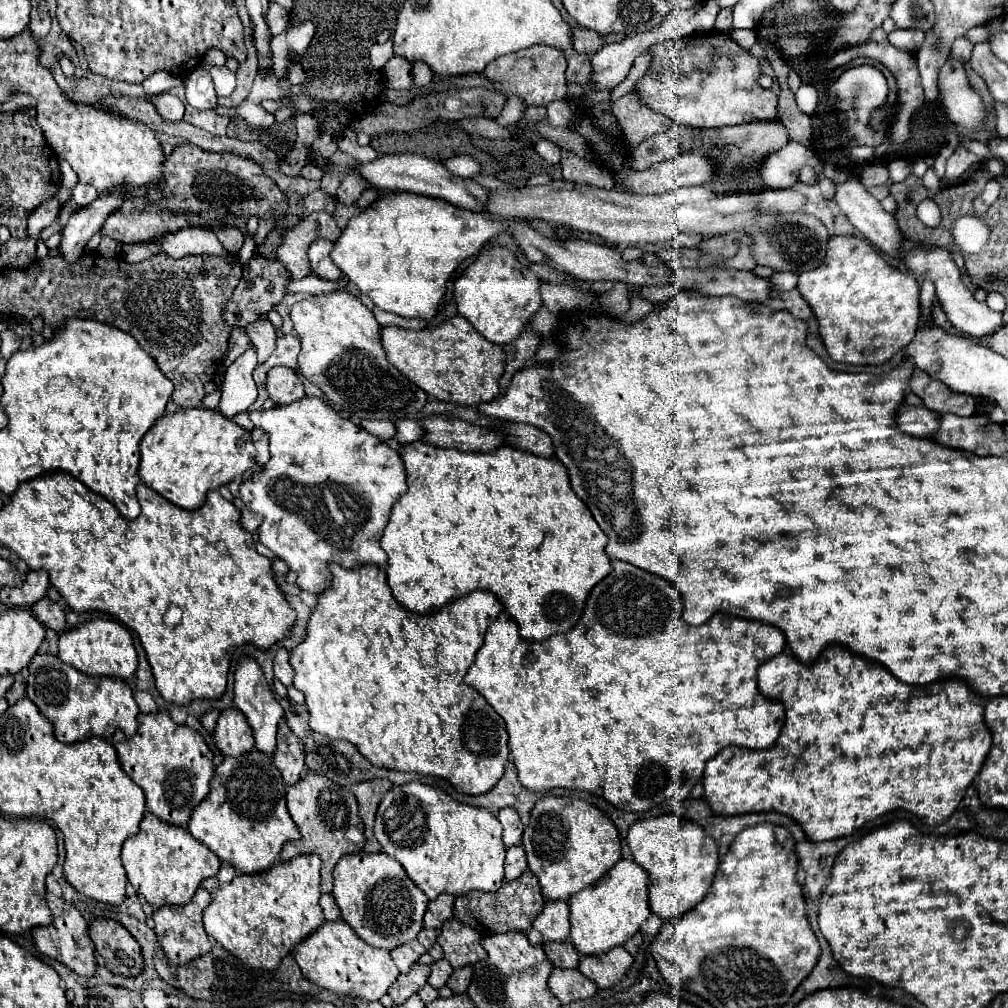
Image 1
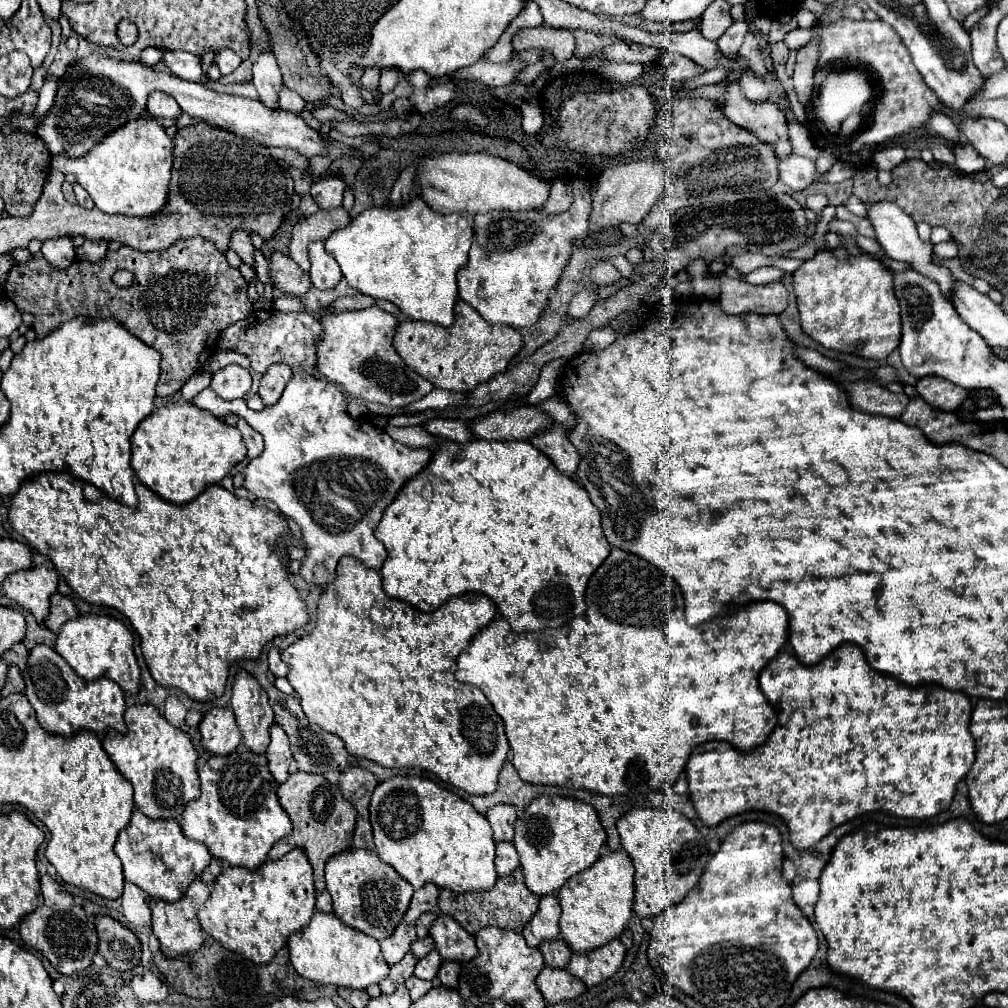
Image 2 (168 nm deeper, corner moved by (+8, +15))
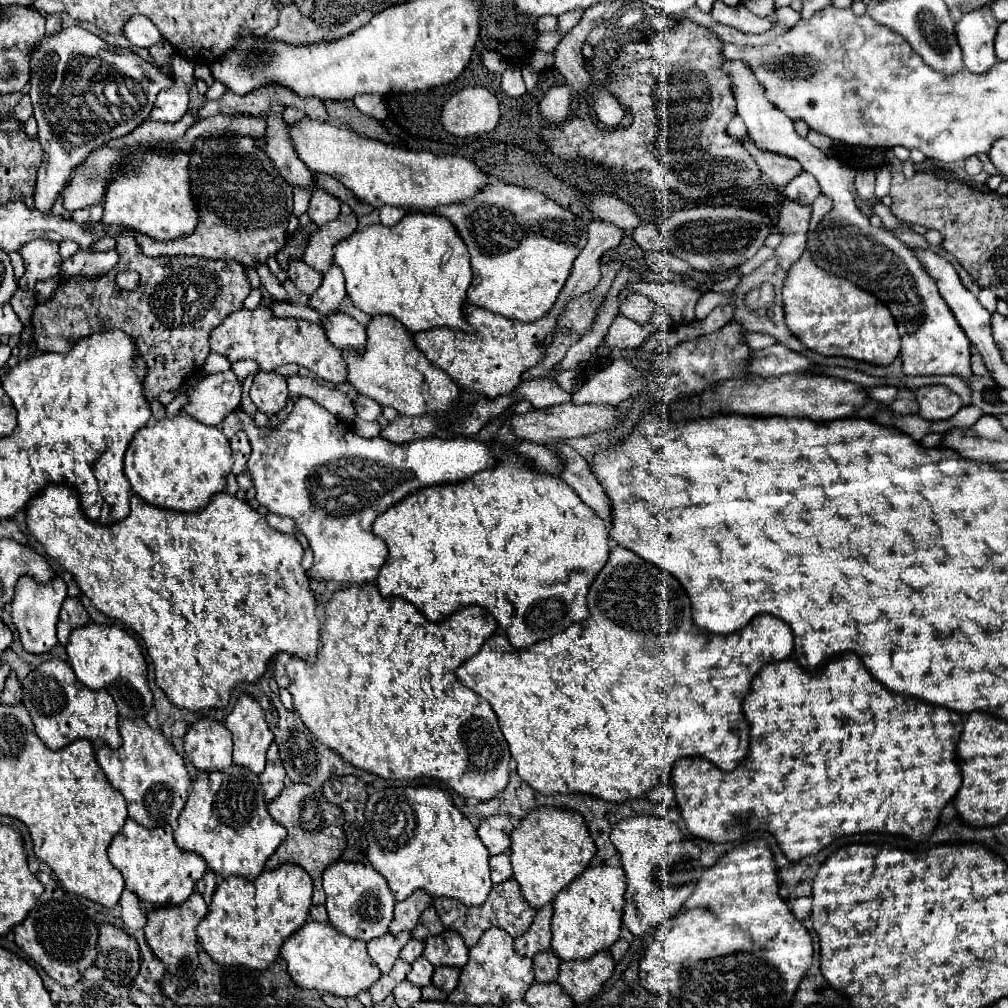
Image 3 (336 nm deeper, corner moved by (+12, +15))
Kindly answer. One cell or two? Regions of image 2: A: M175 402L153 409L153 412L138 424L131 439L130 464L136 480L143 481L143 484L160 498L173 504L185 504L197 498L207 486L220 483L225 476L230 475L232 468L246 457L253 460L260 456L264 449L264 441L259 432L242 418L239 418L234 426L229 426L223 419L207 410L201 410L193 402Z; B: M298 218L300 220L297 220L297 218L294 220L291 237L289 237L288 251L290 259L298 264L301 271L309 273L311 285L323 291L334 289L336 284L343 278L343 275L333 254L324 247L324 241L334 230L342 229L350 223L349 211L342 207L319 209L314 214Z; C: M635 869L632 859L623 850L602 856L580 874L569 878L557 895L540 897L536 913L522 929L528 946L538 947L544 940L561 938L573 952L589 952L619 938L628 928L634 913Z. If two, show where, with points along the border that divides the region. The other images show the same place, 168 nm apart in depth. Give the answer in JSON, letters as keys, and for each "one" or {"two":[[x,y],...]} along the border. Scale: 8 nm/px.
{"A":{"two":[[235,425],[243,440],[247,456]]},"B":{"two":[[323,241],[315,239],[307,246],[310,262],[309,272]]},"C":{"two":[[557,895],[560,907],[558,926],[561,936]]}}

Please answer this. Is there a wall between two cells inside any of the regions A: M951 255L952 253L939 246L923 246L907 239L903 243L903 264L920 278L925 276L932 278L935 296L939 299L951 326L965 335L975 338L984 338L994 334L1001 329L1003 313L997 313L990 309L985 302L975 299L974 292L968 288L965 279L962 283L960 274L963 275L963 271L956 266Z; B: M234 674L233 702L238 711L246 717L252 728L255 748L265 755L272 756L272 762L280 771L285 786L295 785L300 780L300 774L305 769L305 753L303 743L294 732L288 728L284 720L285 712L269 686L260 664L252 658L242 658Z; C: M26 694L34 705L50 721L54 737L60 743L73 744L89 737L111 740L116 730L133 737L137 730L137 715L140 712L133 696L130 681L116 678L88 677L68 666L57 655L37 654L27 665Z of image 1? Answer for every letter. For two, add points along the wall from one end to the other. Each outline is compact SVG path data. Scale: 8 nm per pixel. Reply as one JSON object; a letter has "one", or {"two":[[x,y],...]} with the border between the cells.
{"A":"one","B":{"two":[[283,719],[277,726],[276,746],[272,756]]},"C":"one"}

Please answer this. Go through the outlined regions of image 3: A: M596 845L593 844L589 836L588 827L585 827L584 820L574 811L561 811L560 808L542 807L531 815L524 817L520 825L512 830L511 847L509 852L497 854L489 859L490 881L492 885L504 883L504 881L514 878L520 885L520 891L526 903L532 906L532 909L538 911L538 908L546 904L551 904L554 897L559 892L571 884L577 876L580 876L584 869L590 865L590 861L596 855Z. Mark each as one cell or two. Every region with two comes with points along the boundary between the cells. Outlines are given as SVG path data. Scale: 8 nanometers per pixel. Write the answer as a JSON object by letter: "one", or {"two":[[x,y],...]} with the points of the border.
{"A":{"two":[[510,850],[509,858],[513,877]]}}

